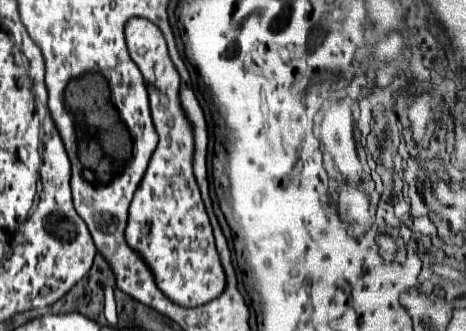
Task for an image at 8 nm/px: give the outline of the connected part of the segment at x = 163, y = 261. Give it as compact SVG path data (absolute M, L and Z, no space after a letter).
M132 17L124 27L124 35L132 61L148 81L150 113L160 137L128 209L128 225L124 233L126 243L150 267L156 287L170 301L180 307L198 307L216 299L224 291L226 277L214 247L212 227L192 175L194 137L192 127L180 109L180 77L168 57L164 37L152 21Z

